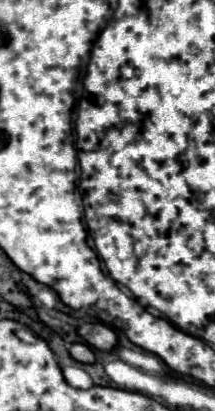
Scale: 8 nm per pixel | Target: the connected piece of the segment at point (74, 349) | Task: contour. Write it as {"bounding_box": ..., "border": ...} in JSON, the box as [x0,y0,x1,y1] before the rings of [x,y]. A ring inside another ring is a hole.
{"bounding_box":[69,343,95,363],"border":[[[73,343],[69,347],[69,355],[79,363],[95,363],[95,355],[93,355],[91,347],[85,343]]]}

